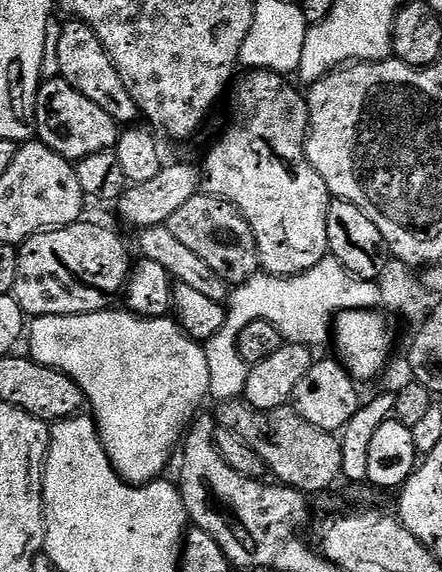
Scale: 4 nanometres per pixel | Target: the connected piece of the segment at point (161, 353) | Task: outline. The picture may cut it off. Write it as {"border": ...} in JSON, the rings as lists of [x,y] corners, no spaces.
{"border":[[[121,311],[81,313],[75,317],[36,317],[28,325],[29,356],[42,365],[66,373],[82,389],[82,396],[94,410],[98,438],[112,467],[123,481],[146,485],[163,476],[170,456],[175,456],[188,426],[199,416],[202,400],[210,391],[205,348],[170,317],[137,317]]]}

